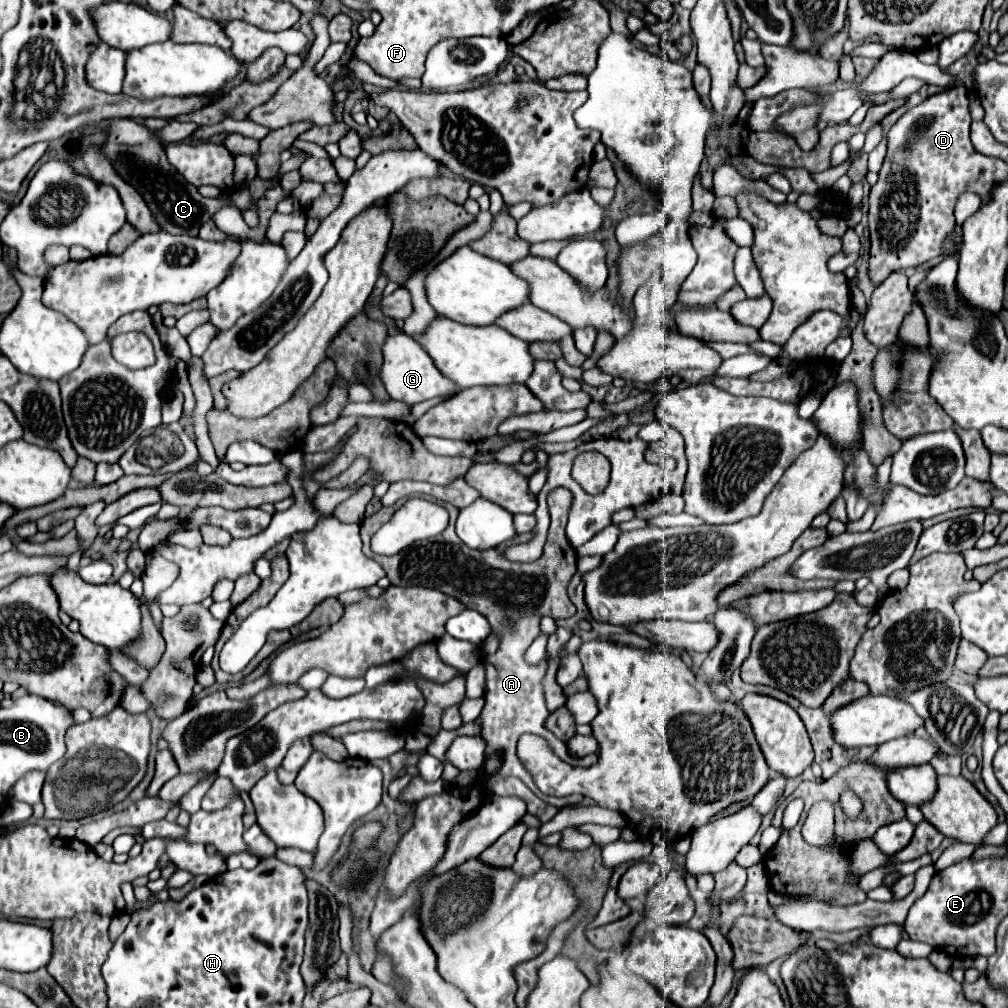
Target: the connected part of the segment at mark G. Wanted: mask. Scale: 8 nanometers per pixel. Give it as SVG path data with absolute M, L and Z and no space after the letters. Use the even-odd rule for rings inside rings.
M406 334L388 336L382 346L382 354L384 354L384 362L380 368L380 380L386 386L392 400L402 400L402 402L414 406L422 400L456 392L456 386L446 376L442 376L442 372L438 372L438 368L430 360L430 356L410 336L406 336Z

